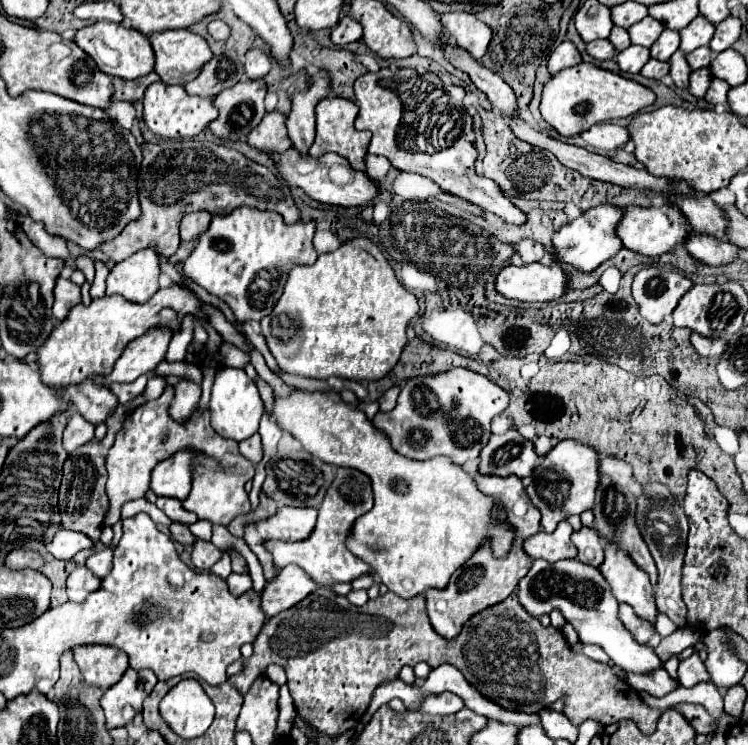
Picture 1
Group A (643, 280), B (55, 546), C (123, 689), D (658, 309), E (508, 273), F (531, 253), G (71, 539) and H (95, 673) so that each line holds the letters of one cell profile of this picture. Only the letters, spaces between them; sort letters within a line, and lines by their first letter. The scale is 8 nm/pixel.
A D
B G
C
E
F
H

